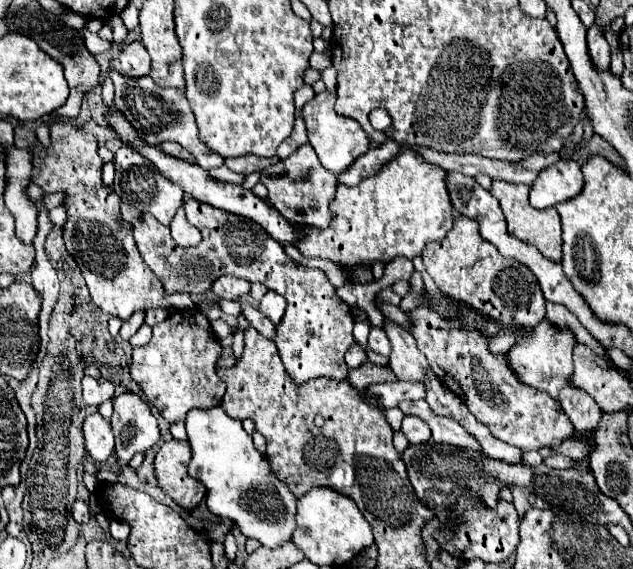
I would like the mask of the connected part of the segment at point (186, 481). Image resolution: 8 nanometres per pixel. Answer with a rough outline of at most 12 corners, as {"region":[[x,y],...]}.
{"region":[[167,441],[155,457],[155,475],[181,507],[205,497],[187,475],[191,445]]}

